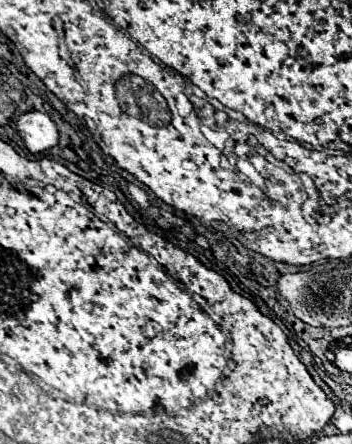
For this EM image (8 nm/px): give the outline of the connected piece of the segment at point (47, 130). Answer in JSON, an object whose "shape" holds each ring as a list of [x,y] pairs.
{"shape":[[[27,112],[17,120],[17,132],[31,154],[53,148],[59,142],[55,122],[43,112]]]}

